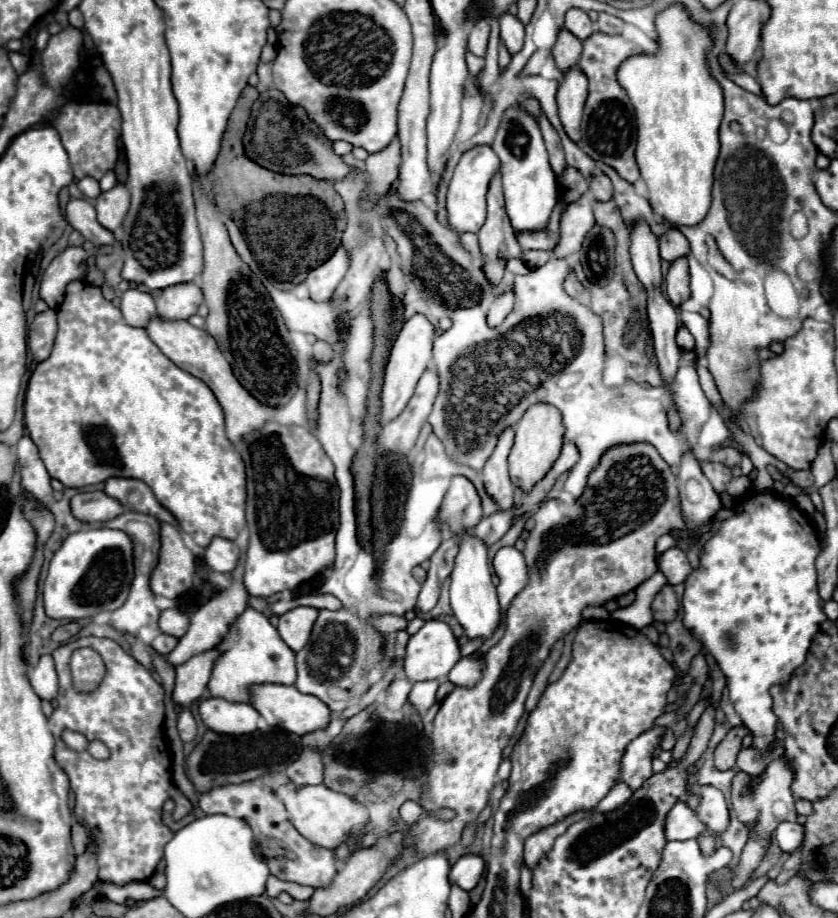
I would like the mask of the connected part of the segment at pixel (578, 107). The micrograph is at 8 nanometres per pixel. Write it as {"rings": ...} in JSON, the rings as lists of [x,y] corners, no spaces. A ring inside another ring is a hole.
{"rings":[[[571,67],[563,73],[557,89],[557,107],[561,123],[573,141],[579,141],[579,125],[583,105],[587,101],[587,77],[579,67]]]}

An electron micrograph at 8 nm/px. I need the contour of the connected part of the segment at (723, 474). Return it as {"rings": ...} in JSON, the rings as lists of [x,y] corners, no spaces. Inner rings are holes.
{"rings":[[[703,461],[703,463],[701,463],[701,469],[703,469],[705,477],[711,481],[713,489],[715,489],[717,493],[723,493],[723,491],[725,491],[725,485],[727,485],[727,483],[731,481],[731,477],[733,477],[733,473],[731,473],[731,469],[729,469],[727,465],[715,463],[715,461]]]}

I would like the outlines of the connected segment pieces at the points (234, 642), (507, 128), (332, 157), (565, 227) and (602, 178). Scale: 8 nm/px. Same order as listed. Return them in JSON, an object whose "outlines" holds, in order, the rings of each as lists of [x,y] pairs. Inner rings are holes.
{"outlines":[[[[251,607],[233,621],[229,633],[221,639],[219,649],[221,649],[221,657],[219,661],[215,661],[215,669],[209,681],[211,697],[249,705],[253,685],[259,683],[293,685],[297,679],[295,653],[281,639],[279,631],[269,623],[269,619]]],[[[521,105],[509,107],[503,115],[503,121],[497,129],[495,141],[493,141],[493,149],[501,159],[501,181],[503,181],[503,193],[505,193],[505,207],[507,207],[507,215],[511,219],[511,225],[515,231],[539,231],[547,227],[549,215],[553,211],[553,207],[557,205],[557,181],[555,181],[555,173],[549,165],[549,157],[547,157],[547,149],[537,125],[537,119],[533,115],[529,115]],[[517,125],[521,131],[519,133],[511,133],[511,127]]],[[[275,87],[261,93],[259,99],[255,101],[253,113],[247,123],[245,137],[243,137],[245,153],[249,155],[249,159],[259,163],[261,167],[279,171],[279,165],[281,165],[279,173],[283,173],[283,171],[307,173],[315,179],[341,181],[355,169],[349,167],[347,163],[343,163],[343,159],[333,153],[333,143],[331,143],[331,147],[329,147],[329,143],[331,141],[323,135],[321,127],[315,121],[311,121],[307,111],[299,105],[291,105],[285,99],[285,95]],[[305,161],[311,161],[313,165],[301,165]],[[287,167],[293,167],[293,169],[287,169]]],[[[589,193],[583,195],[579,201],[567,205],[559,221],[559,239],[551,251],[553,257],[567,257],[579,253],[585,235],[595,225],[591,205],[593,205],[593,197]]],[[[605,173],[593,175],[589,181],[589,191],[597,201],[609,201],[613,197],[613,185],[611,179]]]]}

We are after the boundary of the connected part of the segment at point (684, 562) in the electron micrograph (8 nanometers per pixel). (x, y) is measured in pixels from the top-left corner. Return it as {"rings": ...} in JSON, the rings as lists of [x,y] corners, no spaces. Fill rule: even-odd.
{"rings":[[[671,547],[665,553],[661,553],[659,571],[665,575],[669,585],[683,583],[687,579],[687,573],[691,573],[691,565],[689,565],[685,551],[681,551],[679,547]]]}

